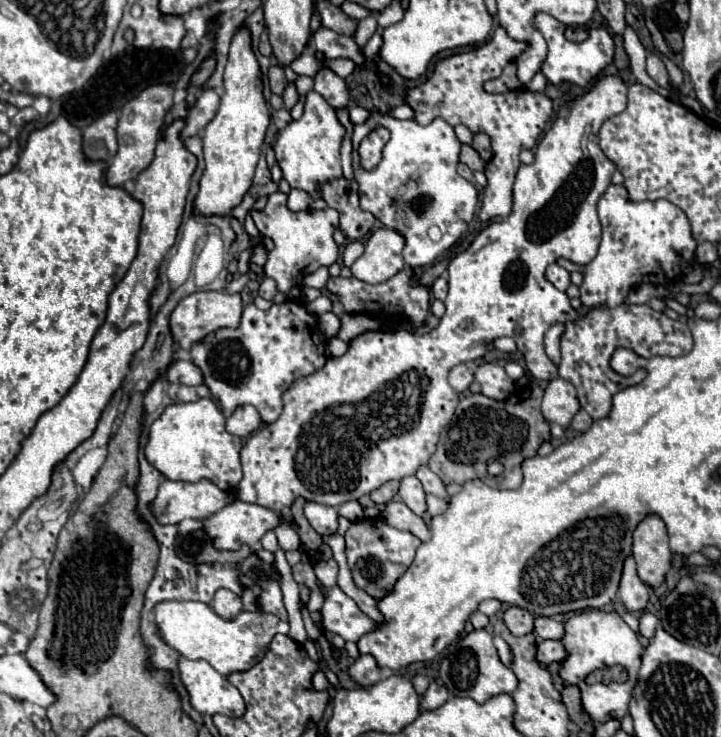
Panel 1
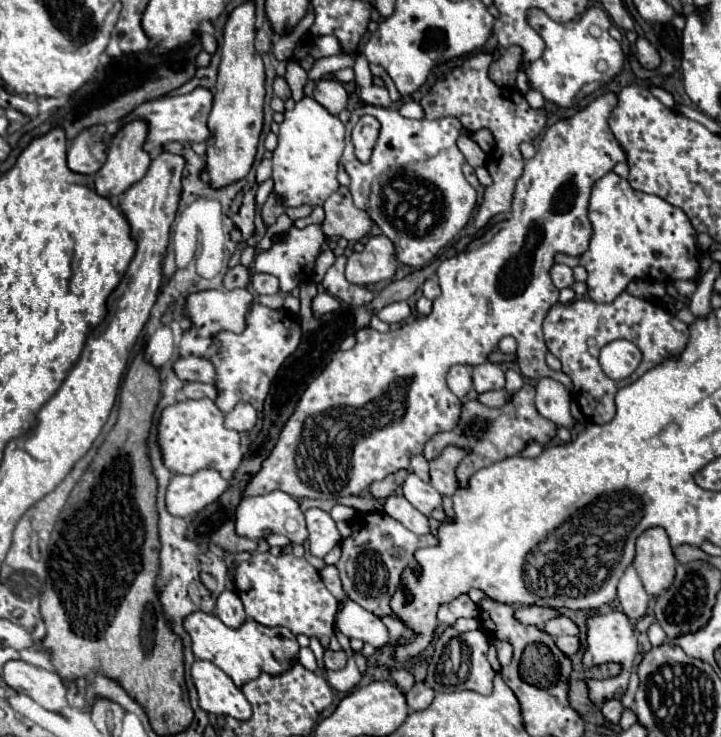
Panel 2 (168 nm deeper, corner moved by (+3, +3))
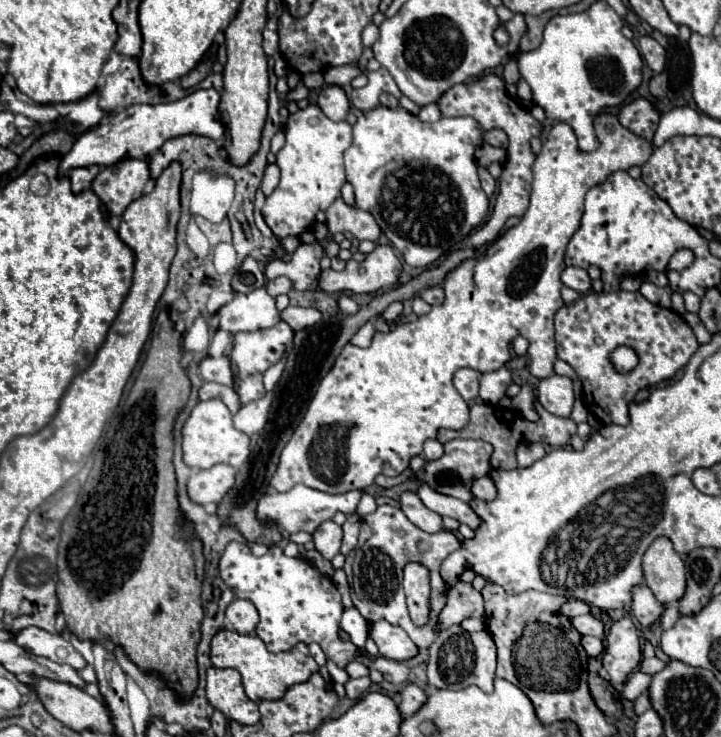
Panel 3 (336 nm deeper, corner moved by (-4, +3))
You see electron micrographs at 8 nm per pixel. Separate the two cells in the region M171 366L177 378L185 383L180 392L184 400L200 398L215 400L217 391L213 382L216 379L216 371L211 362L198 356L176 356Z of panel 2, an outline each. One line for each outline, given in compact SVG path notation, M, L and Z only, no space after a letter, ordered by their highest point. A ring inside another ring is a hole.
M176 356L172 360L171 366L177 378L184 383L202 382L213 384L214 379L216 379L216 371L213 364L198 356Z
M188 382L185 383L181 389L180 396L182 396L184 400L198 400L200 398L211 398L212 400L215 400L217 391L213 384Z

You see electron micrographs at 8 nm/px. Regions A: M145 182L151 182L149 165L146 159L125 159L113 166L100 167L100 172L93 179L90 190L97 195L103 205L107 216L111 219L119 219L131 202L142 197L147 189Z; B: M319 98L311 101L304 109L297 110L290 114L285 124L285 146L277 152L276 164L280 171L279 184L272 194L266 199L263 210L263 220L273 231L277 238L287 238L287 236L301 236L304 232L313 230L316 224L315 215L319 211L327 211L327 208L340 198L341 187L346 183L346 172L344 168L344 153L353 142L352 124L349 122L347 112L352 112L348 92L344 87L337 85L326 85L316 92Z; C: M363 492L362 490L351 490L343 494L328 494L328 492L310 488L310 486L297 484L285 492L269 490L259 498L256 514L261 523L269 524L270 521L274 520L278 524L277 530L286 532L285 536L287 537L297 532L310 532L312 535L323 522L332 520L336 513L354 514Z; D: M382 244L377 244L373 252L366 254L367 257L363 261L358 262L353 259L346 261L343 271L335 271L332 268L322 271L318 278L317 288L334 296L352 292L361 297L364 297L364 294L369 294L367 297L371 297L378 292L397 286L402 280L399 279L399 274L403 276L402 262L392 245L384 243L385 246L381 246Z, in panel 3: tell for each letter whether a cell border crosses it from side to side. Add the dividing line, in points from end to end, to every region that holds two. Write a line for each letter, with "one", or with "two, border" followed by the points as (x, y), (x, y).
A: one
B: two, border (314, 101), (333, 121), (347, 120)
C: one
D: one

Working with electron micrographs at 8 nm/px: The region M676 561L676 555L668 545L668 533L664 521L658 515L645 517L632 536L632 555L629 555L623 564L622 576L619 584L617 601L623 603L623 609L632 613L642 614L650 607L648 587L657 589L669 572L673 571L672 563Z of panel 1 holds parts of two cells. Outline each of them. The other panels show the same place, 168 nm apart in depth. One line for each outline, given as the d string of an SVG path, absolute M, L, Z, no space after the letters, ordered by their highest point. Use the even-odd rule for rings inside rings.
M658 515L645 517L632 536L632 556L641 581L657 589L669 572L676 555L668 545L668 533L664 521Z
M629 555L623 564L617 601L623 603L623 609L642 614L650 607L648 586L639 577L635 560Z

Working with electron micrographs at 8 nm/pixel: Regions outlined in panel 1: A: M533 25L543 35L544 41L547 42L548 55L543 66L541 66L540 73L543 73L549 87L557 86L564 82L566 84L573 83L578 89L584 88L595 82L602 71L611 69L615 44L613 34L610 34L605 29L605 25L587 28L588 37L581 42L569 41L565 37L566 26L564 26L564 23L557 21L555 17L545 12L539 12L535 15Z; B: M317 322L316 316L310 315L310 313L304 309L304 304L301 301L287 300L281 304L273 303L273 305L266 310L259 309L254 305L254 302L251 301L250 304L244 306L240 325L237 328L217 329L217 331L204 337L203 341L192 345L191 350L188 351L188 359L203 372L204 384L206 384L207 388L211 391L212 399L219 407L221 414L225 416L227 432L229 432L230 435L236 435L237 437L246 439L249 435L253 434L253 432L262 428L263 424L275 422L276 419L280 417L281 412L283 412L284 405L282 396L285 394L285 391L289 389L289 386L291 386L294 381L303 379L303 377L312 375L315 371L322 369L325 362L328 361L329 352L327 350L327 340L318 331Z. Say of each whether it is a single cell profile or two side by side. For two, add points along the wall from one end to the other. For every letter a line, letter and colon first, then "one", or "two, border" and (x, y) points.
A: one
B: two, border (226, 418), (242, 404), (250, 404), (258, 412), (264, 423)

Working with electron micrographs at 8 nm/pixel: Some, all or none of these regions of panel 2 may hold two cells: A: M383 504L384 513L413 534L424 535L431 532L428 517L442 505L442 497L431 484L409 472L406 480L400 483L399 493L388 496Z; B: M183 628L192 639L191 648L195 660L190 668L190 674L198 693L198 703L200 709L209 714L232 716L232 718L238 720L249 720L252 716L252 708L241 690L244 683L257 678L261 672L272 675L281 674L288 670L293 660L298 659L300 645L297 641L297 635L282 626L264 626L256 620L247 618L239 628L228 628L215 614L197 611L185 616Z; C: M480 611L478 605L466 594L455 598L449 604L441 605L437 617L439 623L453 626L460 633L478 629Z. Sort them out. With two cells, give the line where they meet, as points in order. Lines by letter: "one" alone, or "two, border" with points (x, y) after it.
A: two, border (399, 493), (413, 505), (427, 517)
B: two, border (195, 659), (211, 661), (240, 688)
C: two, border (478, 617), (462, 616), (453, 625)

